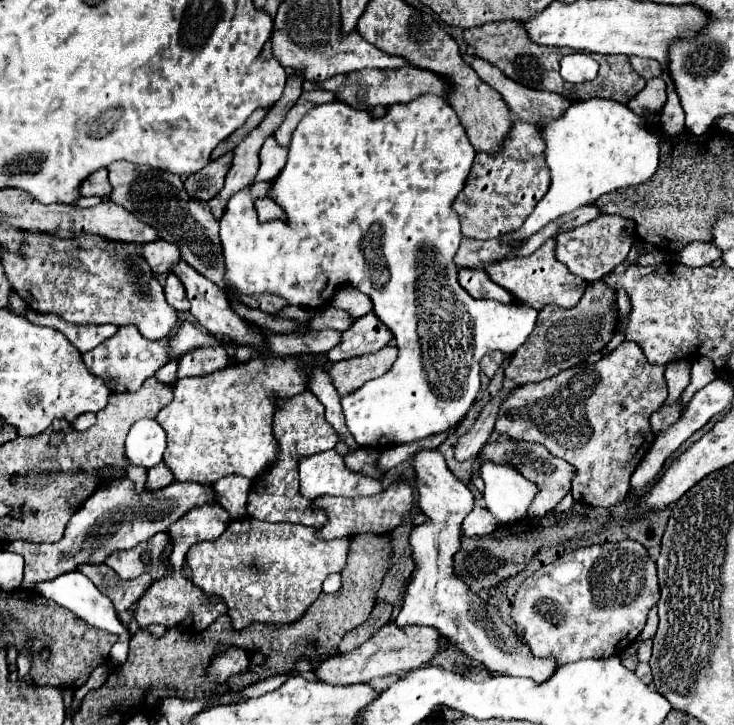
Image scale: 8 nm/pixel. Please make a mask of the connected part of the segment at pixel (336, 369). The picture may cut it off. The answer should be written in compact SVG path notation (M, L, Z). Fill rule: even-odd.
M386 345L378 353L368 353L368 355L338 361L328 367L328 373L340 397L344 397L356 391L366 381L384 375L396 361L396 355L398 355L398 349L394 345Z

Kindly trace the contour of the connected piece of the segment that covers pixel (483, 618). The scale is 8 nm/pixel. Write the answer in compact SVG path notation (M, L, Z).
M438 449L416 453L412 467L416 473L418 509L426 515L426 521L416 525L410 533L414 571L406 589L402 611L394 623L400 627L408 623L432 625L444 639L448 639L452 647L456 647L474 663L486 667L490 673L528 677L534 683L548 681L558 667L556 659L536 659L530 647L516 635L516 631L502 621L498 607L486 599L486 593L470 591L470 587L454 573L454 555L458 553L458 525L474 505L470 489L452 475Z

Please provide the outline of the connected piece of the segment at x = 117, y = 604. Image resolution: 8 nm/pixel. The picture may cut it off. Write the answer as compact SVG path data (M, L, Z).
M104 563L102 565L84 565L78 571L84 573L104 595L110 597L116 613L130 609L142 597L142 593L152 585L150 575L140 575L136 579L124 581Z

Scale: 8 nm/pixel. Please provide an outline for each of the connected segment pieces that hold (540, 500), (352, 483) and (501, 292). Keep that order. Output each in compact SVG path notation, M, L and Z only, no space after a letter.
M496 439L492 443L486 443L482 447L482 451L478 453L478 467L472 471L474 475L480 475L480 469L486 461L492 463L510 463L516 471L520 471L528 481L536 483L538 493L536 499L530 503L528 507L528 515L530 517L544 517L548 511L552 511L556 507L556 503L562 501L564 495L570 493L570 483L572 483L572 475L574 475L574 467L570 467L564 459L554 457L552 453L548 453L548 449L544 449L540 443L530 443L530 441L518 441L518 439Z
M334 449L300 459L298 470L299 491L304 497L308 497L308 499L316 499L316 497L322 497L322 495L364 497L364 495L378 495L378 493L382 491L382 483L380 483L378 479L366 477L366 475L362 475L362 473L352 473L352 471L344 465L344 457L342 457L340 453L336 453Z
M472 269L472 271L458 271L460 285L474 297L474 299L494 299L500 303L512 303L516 301L512 293L508 293L504 287L496 285L486 271Z

